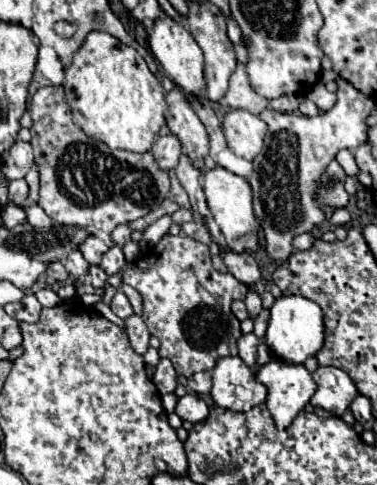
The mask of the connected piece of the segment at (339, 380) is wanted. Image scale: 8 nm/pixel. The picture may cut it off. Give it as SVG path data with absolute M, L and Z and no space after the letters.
M319 366L313 374L313 380L317 384L317 392L313 394L311 404L335 416L343 416L351 404L351 398L359 394L349 374L333 366Z

